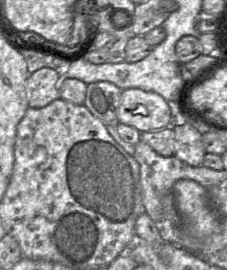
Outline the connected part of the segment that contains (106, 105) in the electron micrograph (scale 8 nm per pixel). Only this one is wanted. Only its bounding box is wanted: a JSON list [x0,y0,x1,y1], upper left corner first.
[84,81,122,126]

